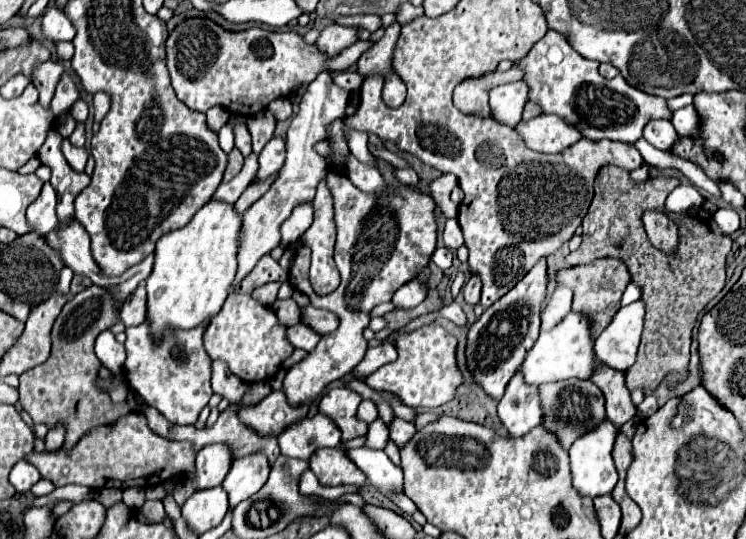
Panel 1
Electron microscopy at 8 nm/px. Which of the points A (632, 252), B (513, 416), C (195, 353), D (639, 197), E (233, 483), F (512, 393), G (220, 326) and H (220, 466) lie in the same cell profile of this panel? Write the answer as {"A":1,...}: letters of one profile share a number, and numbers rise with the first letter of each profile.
{"A":1,"B":2,"C":3,"D":1,"E":4,"F":2,"G":5,"H":6}

